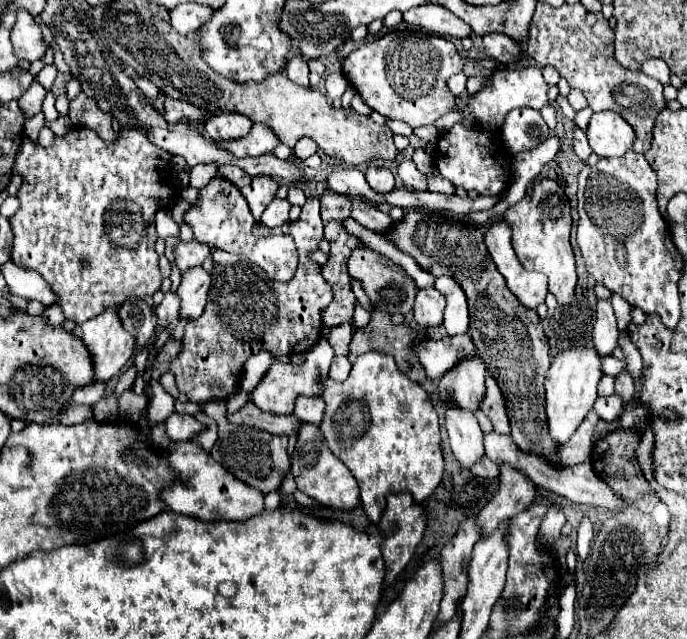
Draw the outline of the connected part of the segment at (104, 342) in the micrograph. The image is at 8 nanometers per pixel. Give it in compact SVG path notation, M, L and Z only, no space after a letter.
M119 304L115 306L109 306L105 308L97 318L85 322L85 324L79 324L73 334L79 336L85 346L89 348L89 352L93 354L93 362L95 362L95 380L97 382L107 382L111 380L113 376L117 376L121 372L121 368L127 364L127 360L131 358L133 354L133 348L135 348L135 336L129 334L123 324L121 324L121 318L117 316L117 310L119 310Z

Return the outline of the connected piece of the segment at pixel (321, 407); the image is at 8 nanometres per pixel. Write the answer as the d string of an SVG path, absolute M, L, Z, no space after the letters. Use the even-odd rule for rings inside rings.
M301 396L295 404L295 414L303 420L303 422L309 422L309 424L315 424L319 426L321 420L323 420L323 412L325 412L325 402L321 396Z

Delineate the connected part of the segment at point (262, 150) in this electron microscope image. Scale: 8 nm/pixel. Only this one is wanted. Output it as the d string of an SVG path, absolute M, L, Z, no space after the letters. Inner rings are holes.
M253 124L251 132L245 138L241 138L237 142L229 142L229 146L225 146L225 150L235 154L237 158L245 158L245 156L269 154L275 150L277 144L281 144L281 142L269 126Z

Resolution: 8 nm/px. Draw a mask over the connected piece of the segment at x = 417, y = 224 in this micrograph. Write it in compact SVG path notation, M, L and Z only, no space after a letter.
M411 210L403 222L395 222L387 238L405 254L413 256L417 264L433 276L451 276L469 300L473 342L489 374L501 386L507 414L511 420L511 438L523 452L537 454L553 466L563 466L557 448L559 444L549 436L545 416L543 380L549 370L549 344L535 310L521 306L513 292L505 286L505 278L493 266L483 242L483 232L473 224L437 212Z

